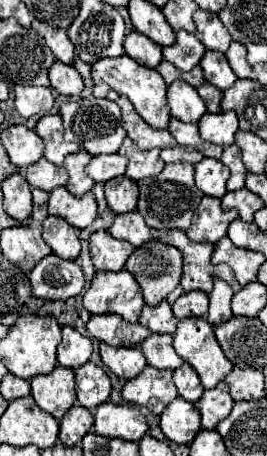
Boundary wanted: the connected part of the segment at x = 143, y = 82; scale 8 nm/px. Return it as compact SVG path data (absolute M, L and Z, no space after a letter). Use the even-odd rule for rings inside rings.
M127 54L119 56L119 58L105 58L97 64L91 66L91 74L93 74L93 82L99 84L99 82L105 82L109 84L117 94L121 96L127 96L131 100L131 104L135 106L135 110L139 112L139 116L155 130L167 130L169 128L169 106L165 102L165 90L167 90L167 84L163 80L163 76L153 70L153 68L147 68L147 66L141 66L137 64L133 58L129 58Z

